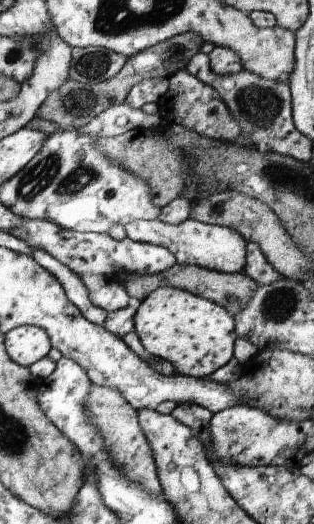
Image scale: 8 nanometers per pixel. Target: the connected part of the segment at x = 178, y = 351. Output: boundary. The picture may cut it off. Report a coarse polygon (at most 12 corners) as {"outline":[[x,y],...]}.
{"outline":[[172,286],[134,316],[148,355],[210,378],[236,351],[229,310]]}

